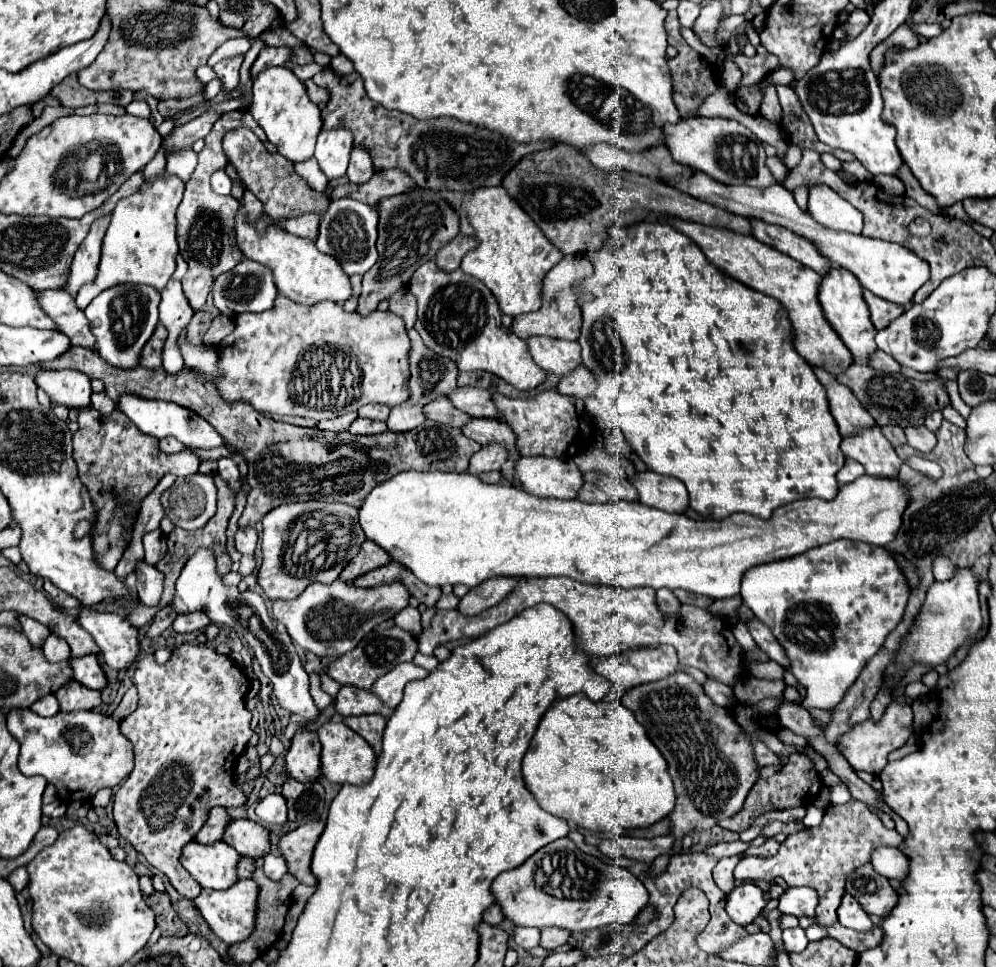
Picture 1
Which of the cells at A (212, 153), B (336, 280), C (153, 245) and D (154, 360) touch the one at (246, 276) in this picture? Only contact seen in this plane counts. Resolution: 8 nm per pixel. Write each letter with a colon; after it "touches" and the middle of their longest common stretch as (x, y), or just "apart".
A: touches (221, 274)
B: touches (269, 269)
C: apart
D: apart

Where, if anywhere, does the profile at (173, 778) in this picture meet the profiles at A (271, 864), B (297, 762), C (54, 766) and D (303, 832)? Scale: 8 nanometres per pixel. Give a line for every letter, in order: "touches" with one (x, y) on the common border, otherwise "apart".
A: apart
B: apart
C: touches (133, 754)
D: apart

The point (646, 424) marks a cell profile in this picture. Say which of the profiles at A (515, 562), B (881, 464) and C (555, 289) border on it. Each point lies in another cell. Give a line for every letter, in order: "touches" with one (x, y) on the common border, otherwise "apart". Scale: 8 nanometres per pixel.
A: touches (775, 508)
B: touches (841, 448)
C: touches (576, 295)

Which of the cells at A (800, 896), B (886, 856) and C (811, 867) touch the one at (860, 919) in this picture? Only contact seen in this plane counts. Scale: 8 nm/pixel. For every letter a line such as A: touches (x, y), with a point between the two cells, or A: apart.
A: apart
B: apart
C: touches (838, 907)

